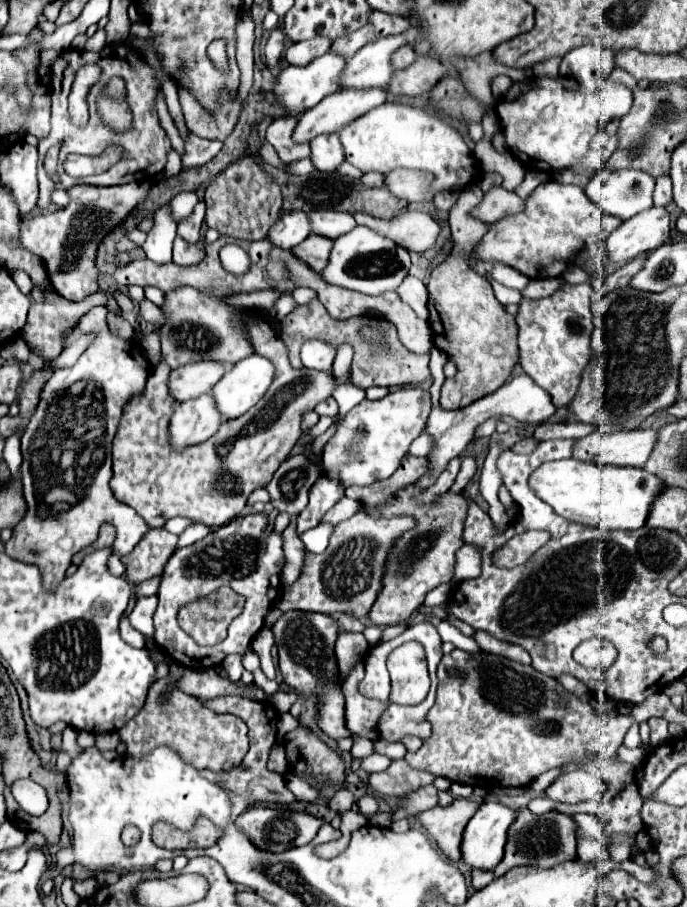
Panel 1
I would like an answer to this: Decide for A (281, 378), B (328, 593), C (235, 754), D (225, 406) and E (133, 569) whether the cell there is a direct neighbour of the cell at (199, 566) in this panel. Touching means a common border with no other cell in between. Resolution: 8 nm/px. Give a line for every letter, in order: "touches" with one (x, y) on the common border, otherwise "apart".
A: touches (227, 522)
B: touches (277, 595)
C: touches (178, 663)
D: apart
E: touches (166, 561)

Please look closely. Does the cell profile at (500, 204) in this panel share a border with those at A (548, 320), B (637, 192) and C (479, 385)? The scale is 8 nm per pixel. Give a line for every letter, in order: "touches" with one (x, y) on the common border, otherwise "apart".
A: apart
B: apart
C: touches (474, 208)

